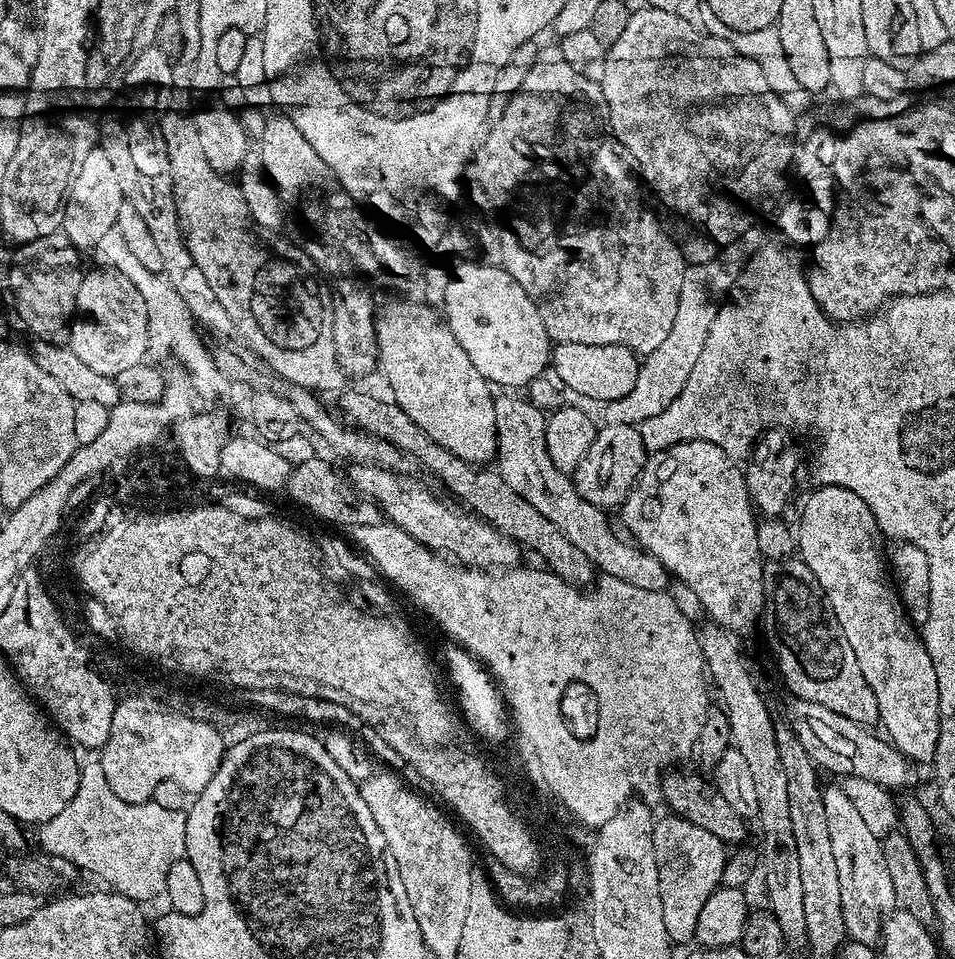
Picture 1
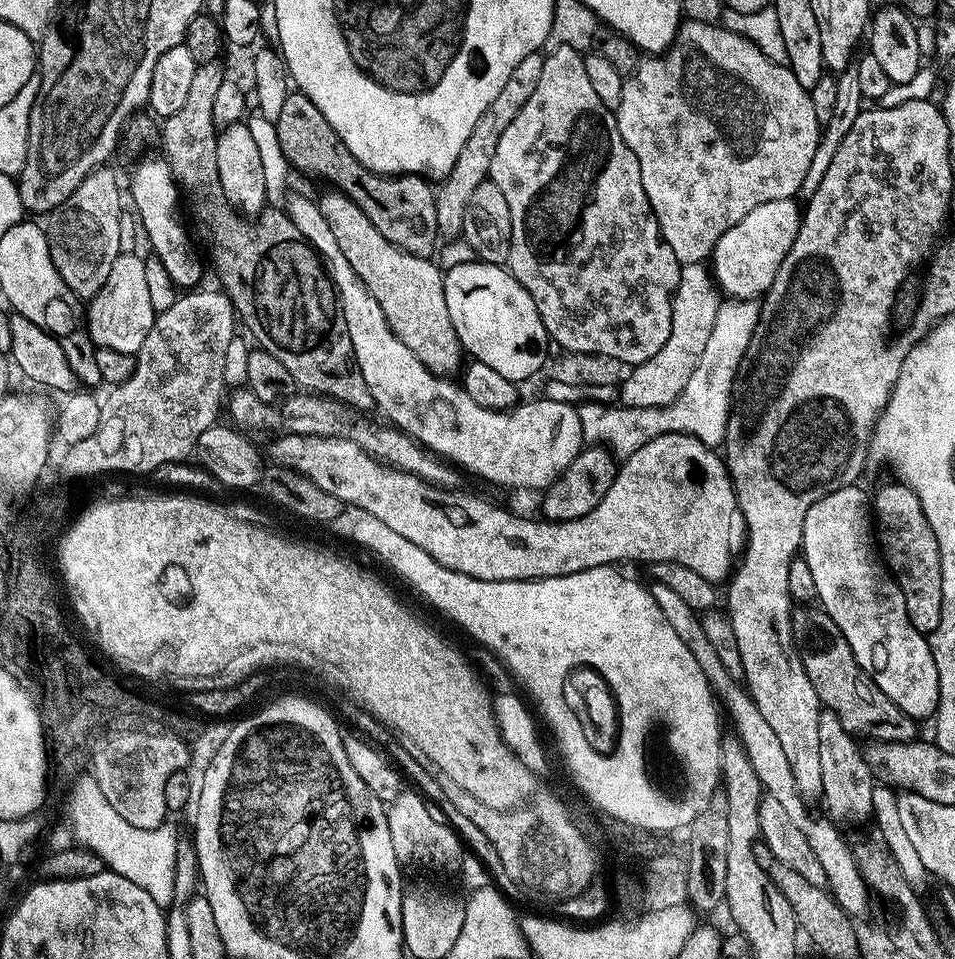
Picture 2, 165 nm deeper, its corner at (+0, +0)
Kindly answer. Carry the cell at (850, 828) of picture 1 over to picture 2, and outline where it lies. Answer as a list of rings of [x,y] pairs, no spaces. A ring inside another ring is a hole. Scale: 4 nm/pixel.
[[[831,710],[821,711],[818,718],[818,742],[822,758],[822,790],[824,791],[822,804],[828,807],[828,812],[832,815],[831,823],[836,826],[860,824],[873,815],[871,794],[874,780],[867,765],[861,763],[857,753],[856,756],[852,753],[851,746],[847,744],[848,739],[850,734],[842,726],[840,717]]]

